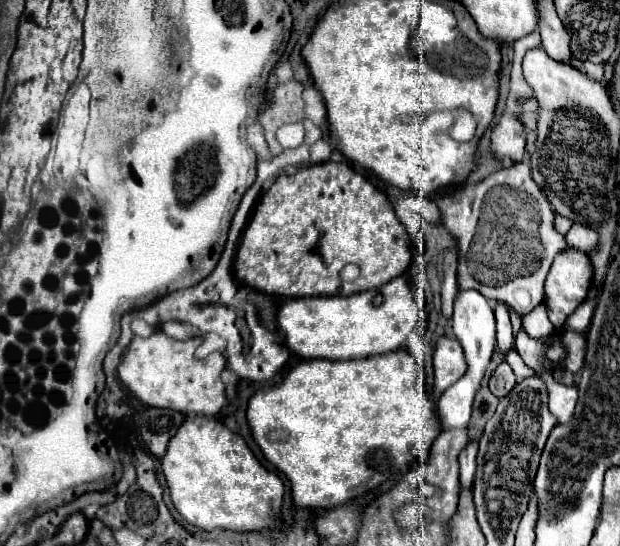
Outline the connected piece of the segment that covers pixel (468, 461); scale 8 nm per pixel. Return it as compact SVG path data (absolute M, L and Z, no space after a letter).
M469 440L467 446L459 454L459 466L461 466L459 482L461 482L461 486L471 486L473 484L473 476L475 476L475 456L477 456L477 442Z

